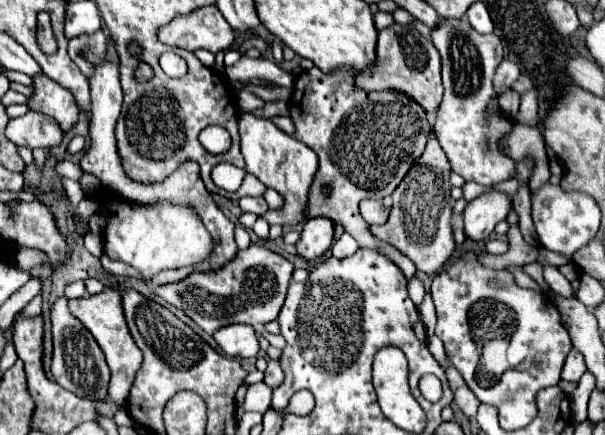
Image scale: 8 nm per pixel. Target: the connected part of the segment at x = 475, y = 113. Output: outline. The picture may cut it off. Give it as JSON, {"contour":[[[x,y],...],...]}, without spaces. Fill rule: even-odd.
{"contour":[[[439,19],[439,27],[431,31],[431,41],[441,55],[445,87],[445,103],[441,103],[437,109],[433,129],[441,149],[451,163],[451,169],[459,173],[466,182],[472,181],[481,185],[495,185],[511,179],[515,175],[515,163],[511,161],[511,169],[507,169],[509,161],[499,153],[497,141],[501,135],[509,133],[513,123],[501,113],[485,123],[485,109],[489,99],[493,97],[493,75],[503,59],[503,47],[499,37],[493,33],[477,35],[477,31],[469,27],[467,19]]]}

